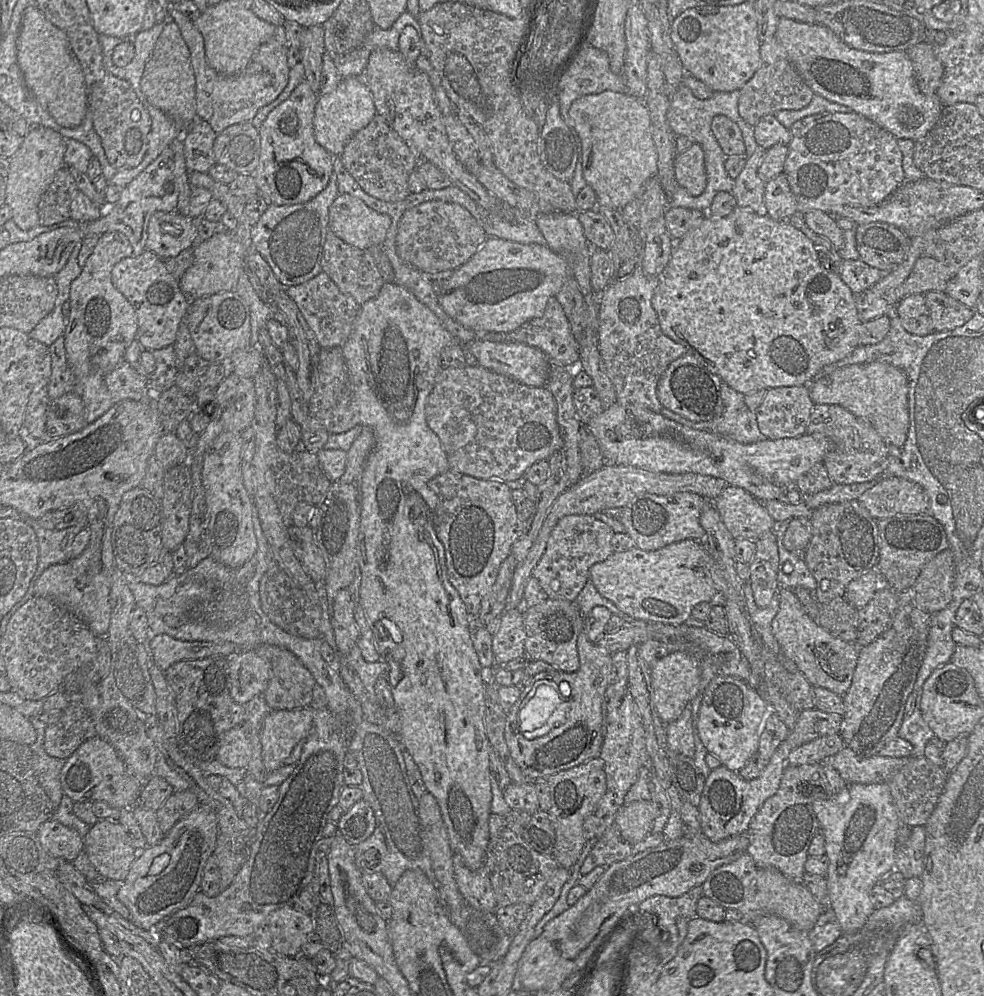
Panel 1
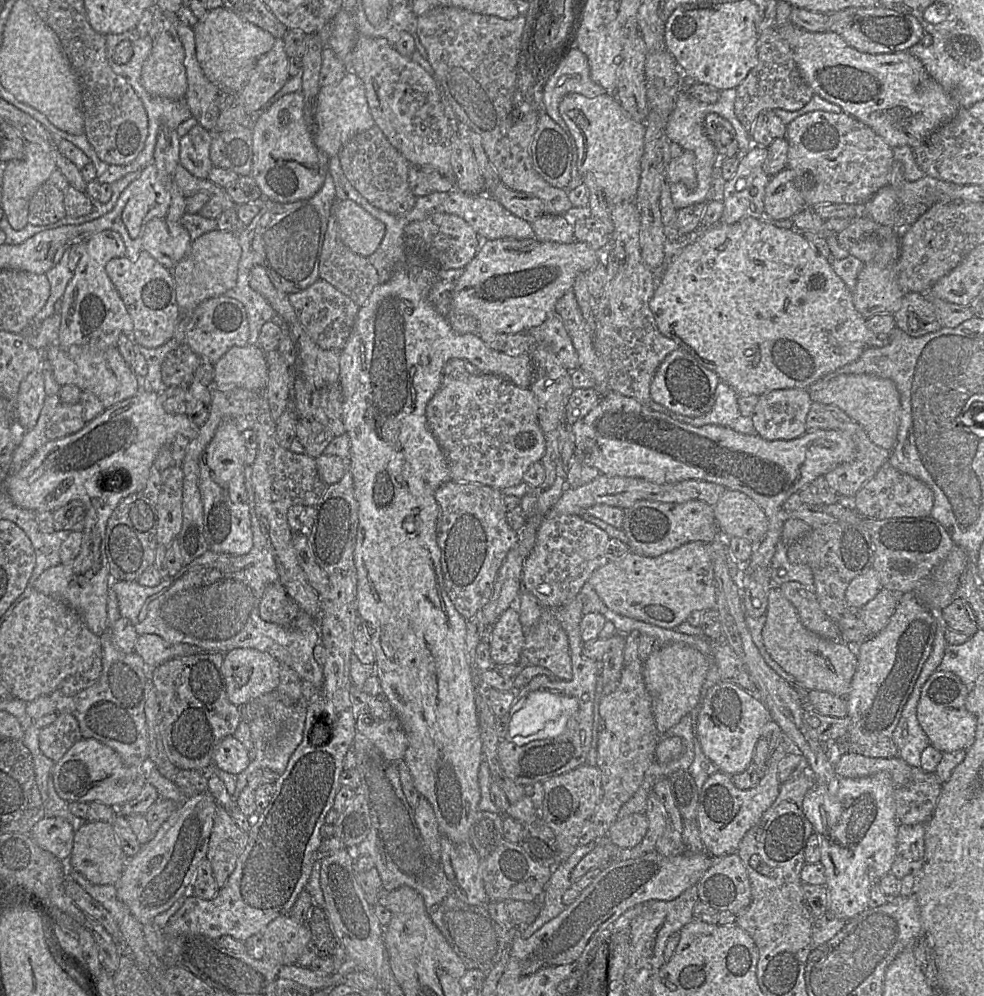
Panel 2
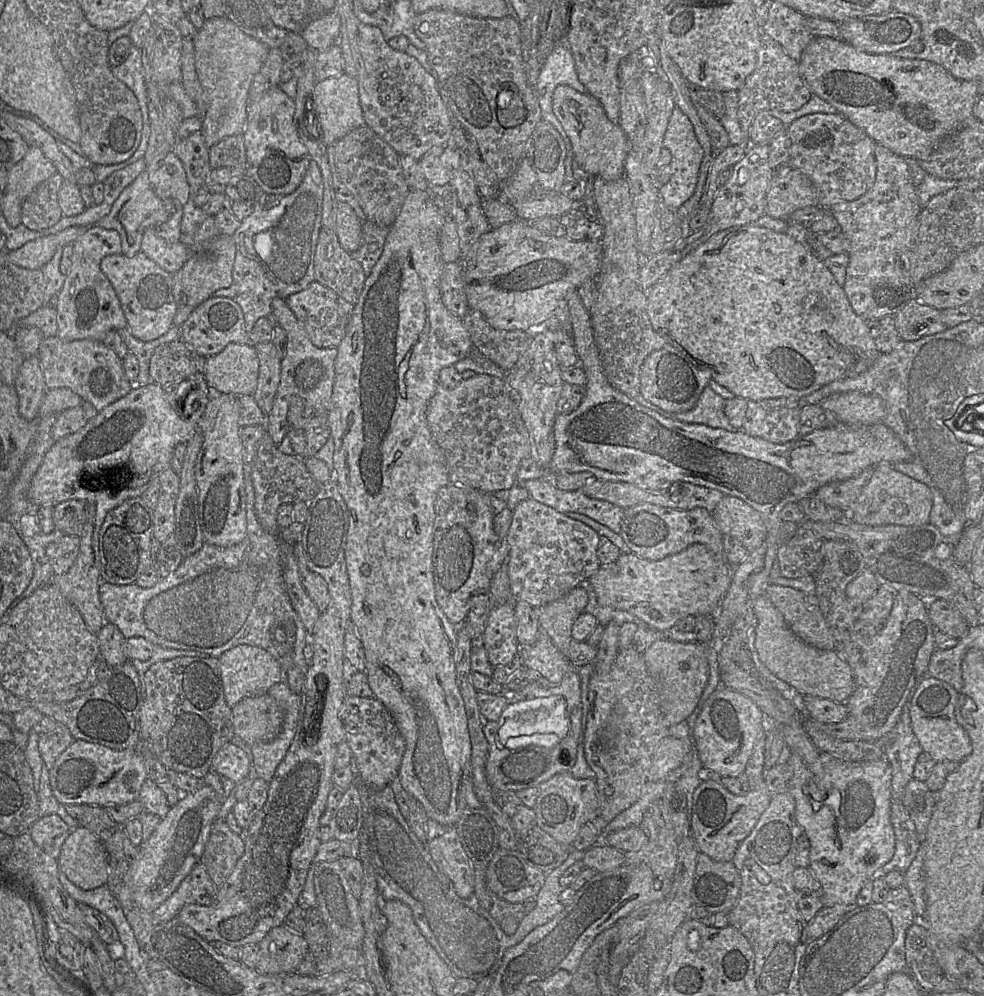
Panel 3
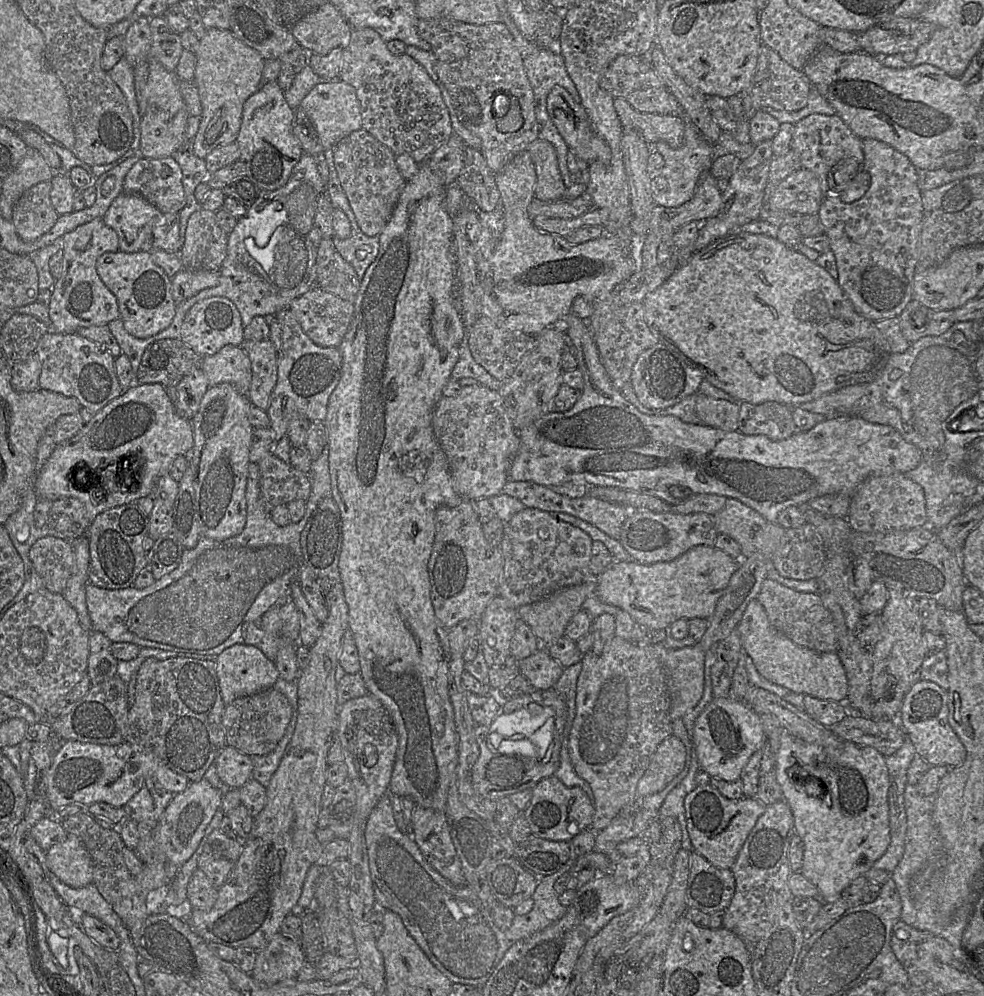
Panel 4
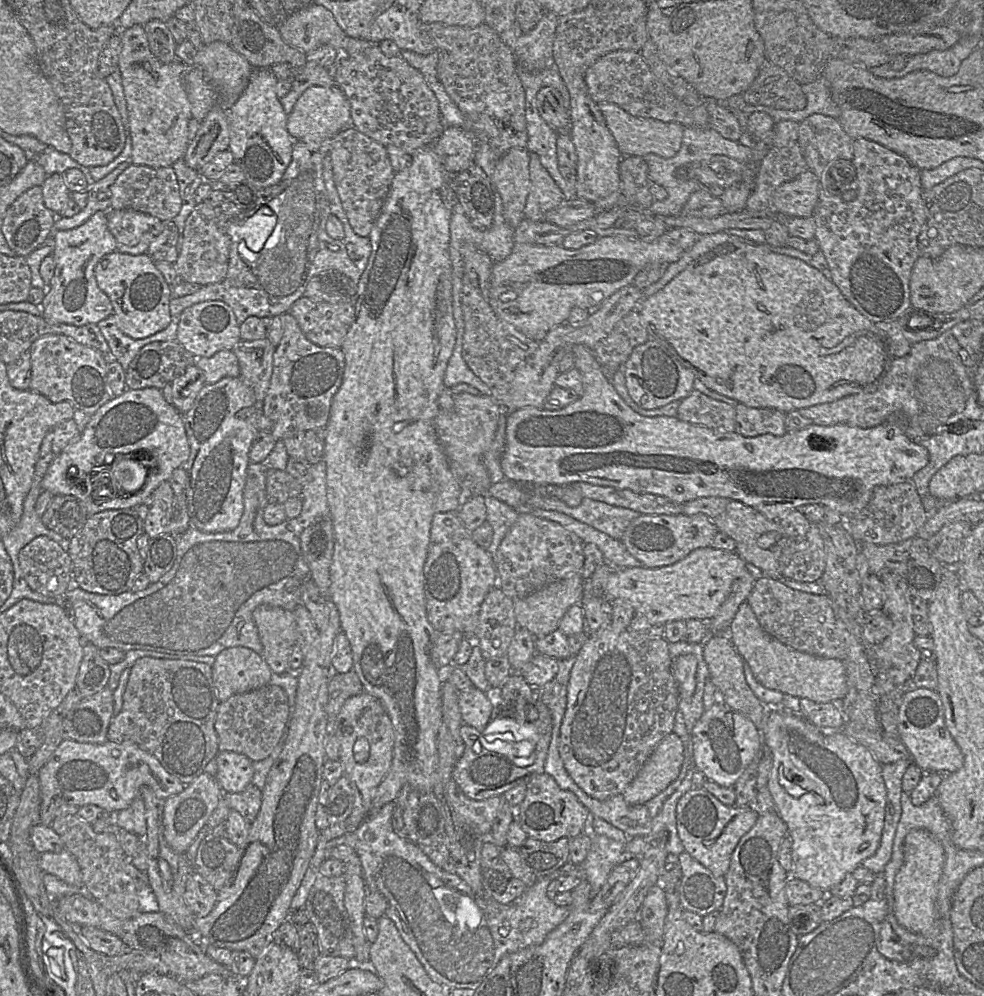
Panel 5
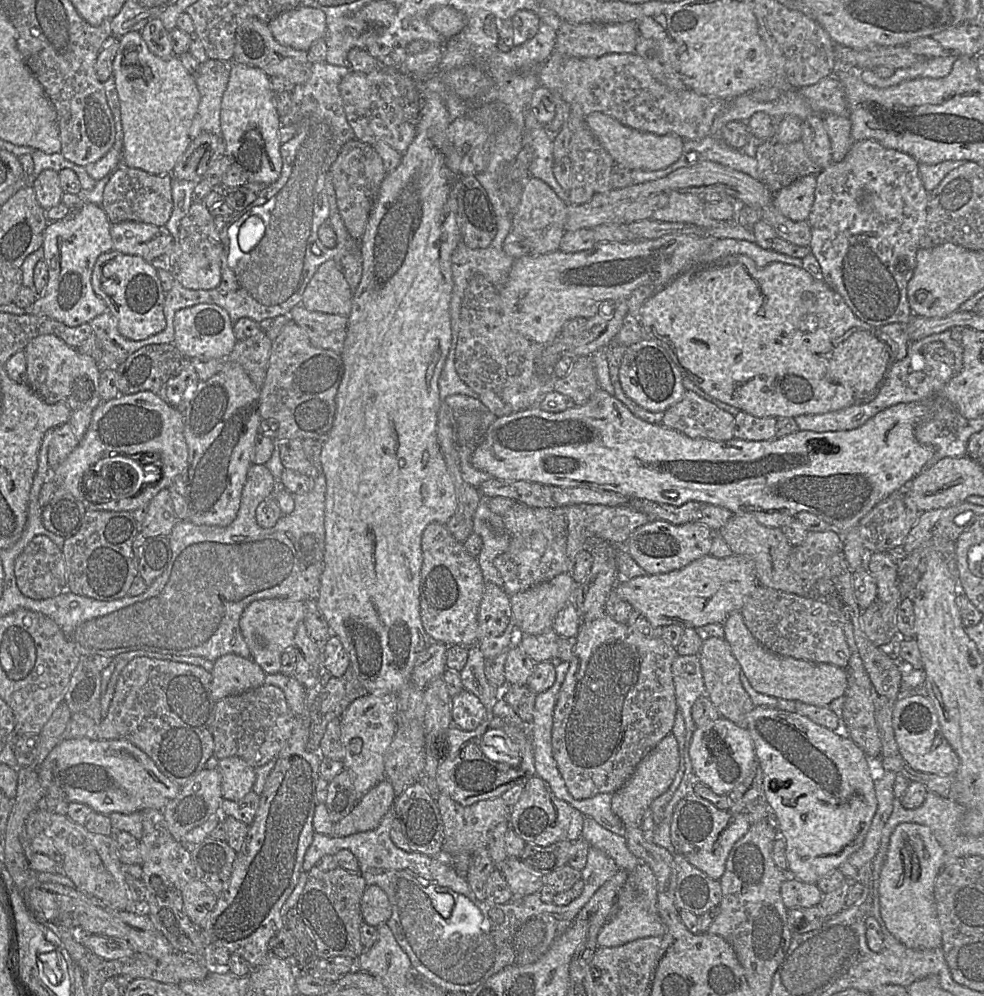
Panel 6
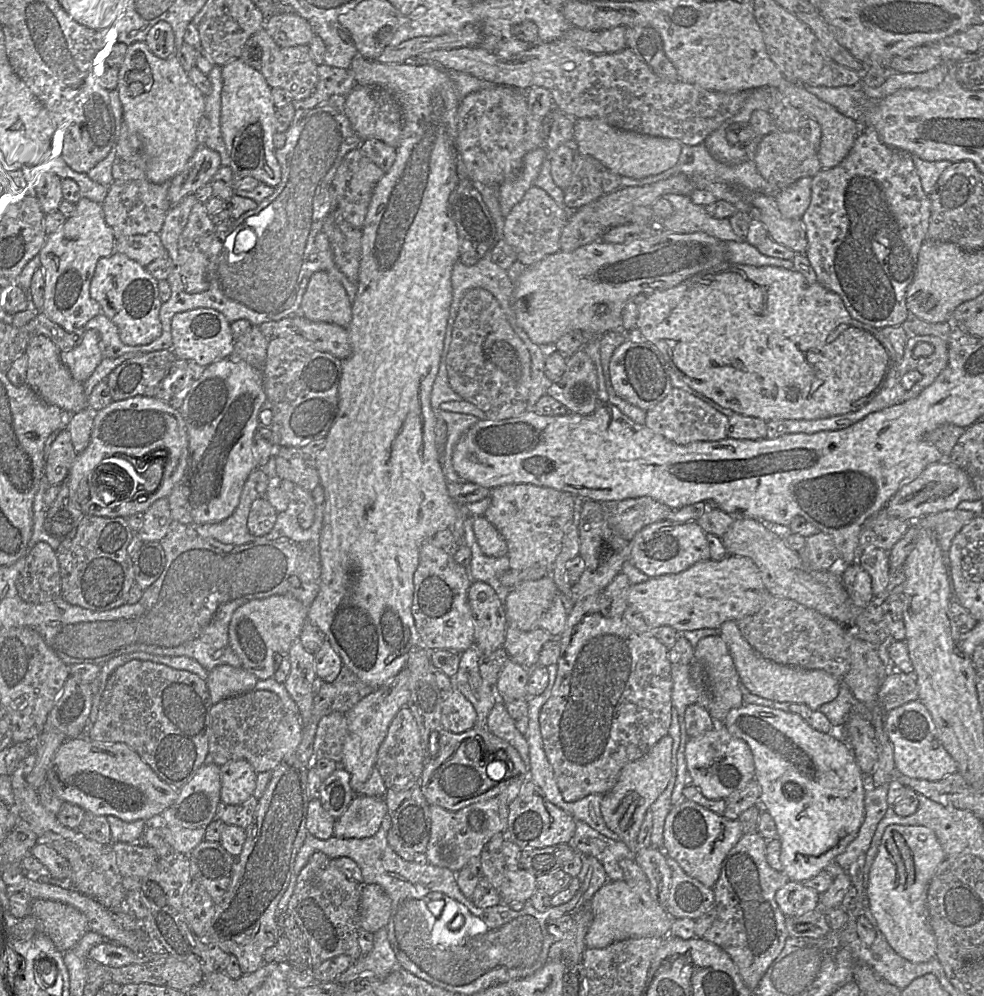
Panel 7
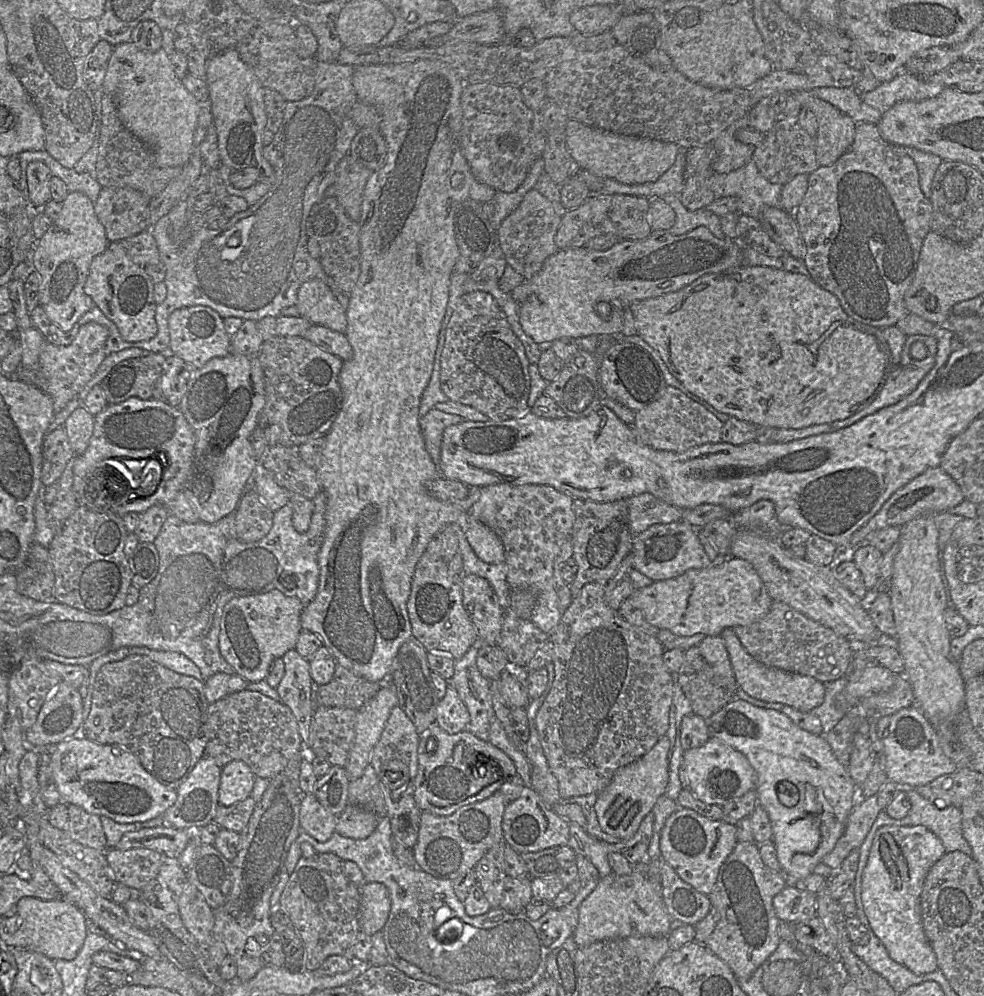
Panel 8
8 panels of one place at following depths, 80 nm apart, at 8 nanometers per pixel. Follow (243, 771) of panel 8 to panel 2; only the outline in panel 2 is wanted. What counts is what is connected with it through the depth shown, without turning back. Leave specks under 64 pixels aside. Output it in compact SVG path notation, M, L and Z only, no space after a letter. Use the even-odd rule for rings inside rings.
M234 735L225 737L214 754L214 765L234 775L242 773L250 762L247 749Z

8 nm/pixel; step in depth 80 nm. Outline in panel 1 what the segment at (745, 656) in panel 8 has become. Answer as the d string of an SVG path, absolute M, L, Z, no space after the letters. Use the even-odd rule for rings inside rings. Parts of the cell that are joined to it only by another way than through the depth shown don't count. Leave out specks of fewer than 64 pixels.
M780 588L778 598L779 610L771 629L782 653L796 664L813 687L822 687L843 697L851 686L856 669L857 646L839 639L813 621L791 589Z

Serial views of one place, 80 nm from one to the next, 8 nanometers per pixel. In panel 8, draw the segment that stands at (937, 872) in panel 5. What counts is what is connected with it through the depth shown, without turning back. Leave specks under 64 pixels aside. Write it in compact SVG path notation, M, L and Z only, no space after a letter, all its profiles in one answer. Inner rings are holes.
M922 825L883 826L875 834L862 873L861 899L870 929L895 962L917 975L939 969L924 933L920 896L928 871L945 853L941 840Z

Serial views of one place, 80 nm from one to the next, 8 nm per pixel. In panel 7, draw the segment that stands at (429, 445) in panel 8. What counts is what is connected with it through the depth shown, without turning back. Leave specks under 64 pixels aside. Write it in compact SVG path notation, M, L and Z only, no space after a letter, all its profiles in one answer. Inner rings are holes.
M443 410L435 411L435 415L435 442L444 476L448 482L467 482L462 481L453 468L453 447L479 419L472 415Z

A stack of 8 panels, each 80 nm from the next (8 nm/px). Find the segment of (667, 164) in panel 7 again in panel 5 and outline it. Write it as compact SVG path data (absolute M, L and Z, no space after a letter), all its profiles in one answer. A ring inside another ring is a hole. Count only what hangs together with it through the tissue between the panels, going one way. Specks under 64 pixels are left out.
M608 102L598 105L623 157L644 157L648 154L655 154L669 159L674 157L680 150L685 130L685 127L681 124L674 122L666 123L652 118L636 117L614 103Z

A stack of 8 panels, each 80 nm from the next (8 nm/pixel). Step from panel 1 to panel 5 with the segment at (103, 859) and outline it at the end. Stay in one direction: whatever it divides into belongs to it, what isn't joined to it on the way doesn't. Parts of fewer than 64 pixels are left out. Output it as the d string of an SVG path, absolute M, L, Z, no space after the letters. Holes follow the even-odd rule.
M63 849L60 852L39 854L38 864L44 873L50 873L70 885L82 885L80 867L75 857Z

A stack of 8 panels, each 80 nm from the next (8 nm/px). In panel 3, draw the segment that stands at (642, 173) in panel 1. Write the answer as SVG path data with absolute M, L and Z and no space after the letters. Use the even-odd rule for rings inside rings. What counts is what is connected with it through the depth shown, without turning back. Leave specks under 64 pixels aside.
M559 85L553 93L553 112L569 136L574 160L581 168L594 177L608 181L625 177L627 137L620 125L608 118L598 99L589 93L580 93L570 86Z

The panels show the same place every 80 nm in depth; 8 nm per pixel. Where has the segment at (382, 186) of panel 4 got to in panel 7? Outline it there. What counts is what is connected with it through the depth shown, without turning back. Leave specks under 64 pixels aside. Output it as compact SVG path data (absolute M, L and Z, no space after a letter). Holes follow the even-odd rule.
M355 148L342 159L332 180L336 205L346 222L362 229L372 192L385 172Z

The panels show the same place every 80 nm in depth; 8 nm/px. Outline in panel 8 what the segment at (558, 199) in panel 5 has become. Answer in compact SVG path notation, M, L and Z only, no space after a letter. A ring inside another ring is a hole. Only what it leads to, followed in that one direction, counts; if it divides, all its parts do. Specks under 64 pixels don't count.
M533 188L525 194L517 208L505 217L497 230L498 242L507 264L526 281L539 272L546 259L558 250L554 240L562 213L562 210L558 211L547 198Z

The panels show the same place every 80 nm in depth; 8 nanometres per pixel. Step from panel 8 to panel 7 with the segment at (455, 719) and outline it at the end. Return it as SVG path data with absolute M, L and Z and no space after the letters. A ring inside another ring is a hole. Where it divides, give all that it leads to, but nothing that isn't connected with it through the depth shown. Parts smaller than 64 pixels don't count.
M454 686L442 703L442 728L453 733L465 732L477 722L473 704Z

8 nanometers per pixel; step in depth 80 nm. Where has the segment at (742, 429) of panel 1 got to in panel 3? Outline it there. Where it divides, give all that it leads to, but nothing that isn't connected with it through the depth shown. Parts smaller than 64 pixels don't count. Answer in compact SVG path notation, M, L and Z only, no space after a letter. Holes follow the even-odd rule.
M706 386L695 406L684 412L667 412L646 400L642 395L634 399L643 406L657 411L664 417L690 424L703 424L712 428L722 428L729 432L736 432L724 413L726 400Z

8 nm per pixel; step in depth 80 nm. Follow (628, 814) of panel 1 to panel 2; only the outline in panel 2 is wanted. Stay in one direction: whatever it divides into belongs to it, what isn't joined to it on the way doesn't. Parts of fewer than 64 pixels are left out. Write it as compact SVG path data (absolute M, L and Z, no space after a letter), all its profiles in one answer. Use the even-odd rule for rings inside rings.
M633 813L616 819L606 836L619 848L633 848L643 840L648 825L649 821L644 813Z

